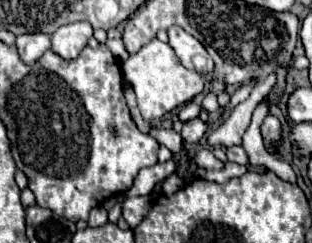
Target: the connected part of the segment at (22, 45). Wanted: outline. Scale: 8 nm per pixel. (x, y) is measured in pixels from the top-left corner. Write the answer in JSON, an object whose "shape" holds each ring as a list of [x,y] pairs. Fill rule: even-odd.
{"shape":[[[35,32],[35,34],[21,34],[17,36],[17,48],[23,58],[23,62],[31,64],[35,62],[45,50],[51,48],[51,38],[47,34]]]}

